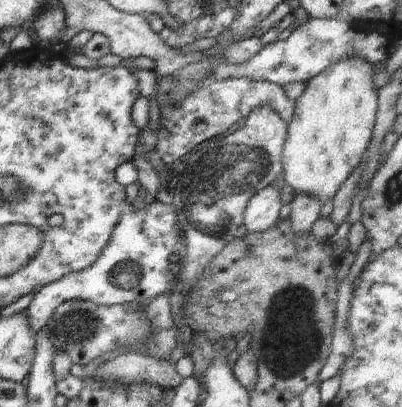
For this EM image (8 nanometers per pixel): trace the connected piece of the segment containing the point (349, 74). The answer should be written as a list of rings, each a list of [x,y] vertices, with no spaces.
[[[350,55],[348,58],[343,58],[337,63],[331,64],[331,67],[325,68],[319,75],[311,78],[304,89],[304,92],[300,95],[298,100],[295,100],[295,113],[292,120],[287,125],[287,139],[284,141],[282,149],[281,165],[283,166],[283,179],[292,187],[296,194],[301,195],[314,195],[317,199],[320,199],[323,204],[333,198],[336,194],[337,188],[350,176],[350,173],[358,166],[364,154],[364,148],[368,148],[372,135],[373,126],[375,125],[377,115],[378,93],[377,88],[374,86],[375,82],[373,76],[373,64],[368,62],[362,57],[355,57]]]

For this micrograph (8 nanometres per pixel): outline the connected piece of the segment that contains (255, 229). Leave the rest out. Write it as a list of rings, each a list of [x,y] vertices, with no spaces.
[[[274,183],[250,197],[243,218],[249,233],[259,233],[276,224],[284,205],[282,197],[281,190]]]

